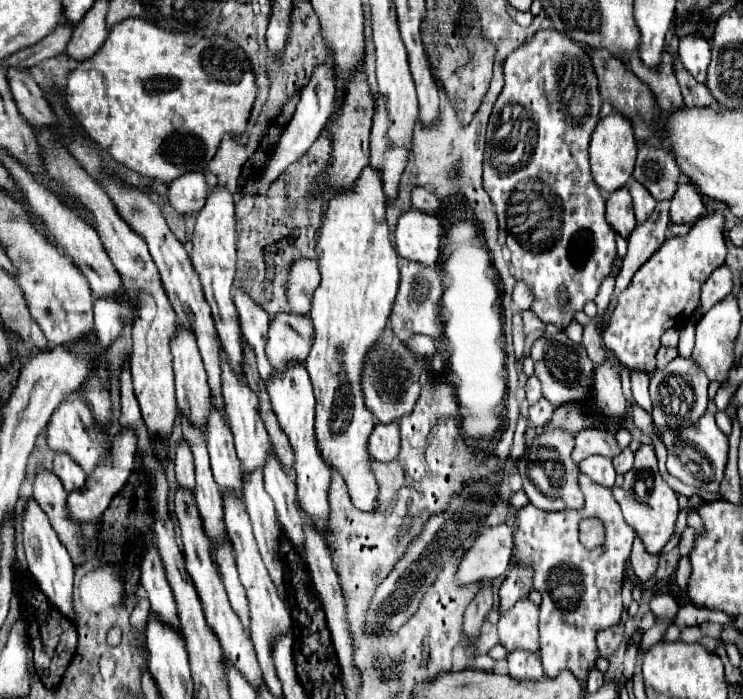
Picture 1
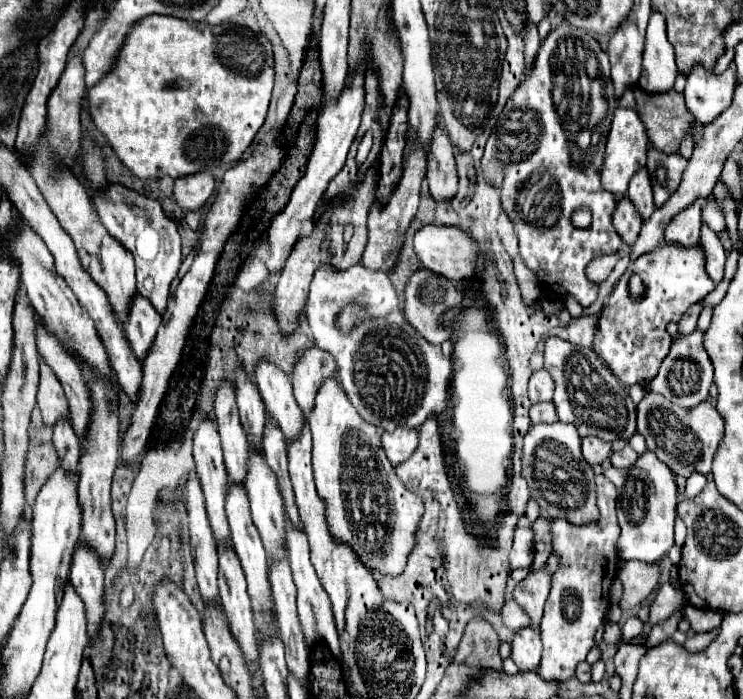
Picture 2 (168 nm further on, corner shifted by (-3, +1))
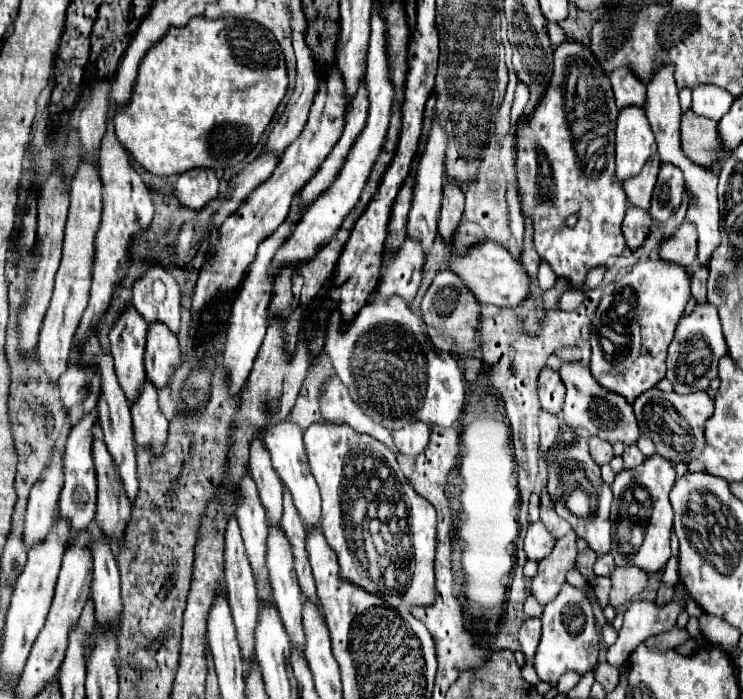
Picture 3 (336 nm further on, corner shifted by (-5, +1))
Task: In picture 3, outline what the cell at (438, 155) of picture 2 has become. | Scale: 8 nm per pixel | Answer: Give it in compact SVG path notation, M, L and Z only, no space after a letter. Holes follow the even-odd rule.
M445 176L443 200L441 200L441 212L439 212L439 232L445 242L451 242L451 234L455 232L455 226L461 222L463 202L465 202L463 190L455 182L449 182Z

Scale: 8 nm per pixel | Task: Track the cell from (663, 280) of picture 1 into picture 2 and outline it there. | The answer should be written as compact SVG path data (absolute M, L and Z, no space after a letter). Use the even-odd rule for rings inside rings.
M661 244L657 250L631 262L613 288L599 316L593 350L617 380L623 382L623 386L629 388L633 384L645 384L657 376L673 340L667 332L667 324L679 322L691 304L701 302L715 288L713 280L705 272L705 254L701 252L701 246L681 248L675 244ZM631 274L639 274L645 284L645 292L639 300L629 296L627 280ZM653 318L657 318L657 324L653 324Z

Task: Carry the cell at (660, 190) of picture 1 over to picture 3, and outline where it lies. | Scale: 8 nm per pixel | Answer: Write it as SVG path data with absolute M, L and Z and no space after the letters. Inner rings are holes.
M663 162L659 176L657 176L657 184L653 190L653 200L651 200L651 218L657 222L667 222L675 210L681 204L681 194L683 194L683 172L673 166Z

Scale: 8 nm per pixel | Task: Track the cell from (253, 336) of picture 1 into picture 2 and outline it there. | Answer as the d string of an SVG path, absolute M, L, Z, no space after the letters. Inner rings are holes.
M263 358L255 370L255 384L265 404L265 412L281 428L285 444L297 440L305 426L305 414L293 398L289 378L285 378L275 364Z

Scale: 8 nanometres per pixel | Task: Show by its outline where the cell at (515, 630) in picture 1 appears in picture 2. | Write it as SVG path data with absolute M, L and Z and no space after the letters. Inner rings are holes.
M541 566L541 570L529 572L529 576L523 582L519 582L513 592L515 602L519 602L529 612L531 626L537 626L541 622L543 604L549 596L549 588L551 588L551 574L547 566Z

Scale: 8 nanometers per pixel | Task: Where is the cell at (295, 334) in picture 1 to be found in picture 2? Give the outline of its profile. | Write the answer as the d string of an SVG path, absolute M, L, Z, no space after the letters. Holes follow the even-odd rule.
M317 346L305 350L299 356L295 372L291 376L293 396L305 414L313 410L317 390L321 388L321 382L325 382L325 378L337 378L337 364L333 356L325 350L319 350Z

